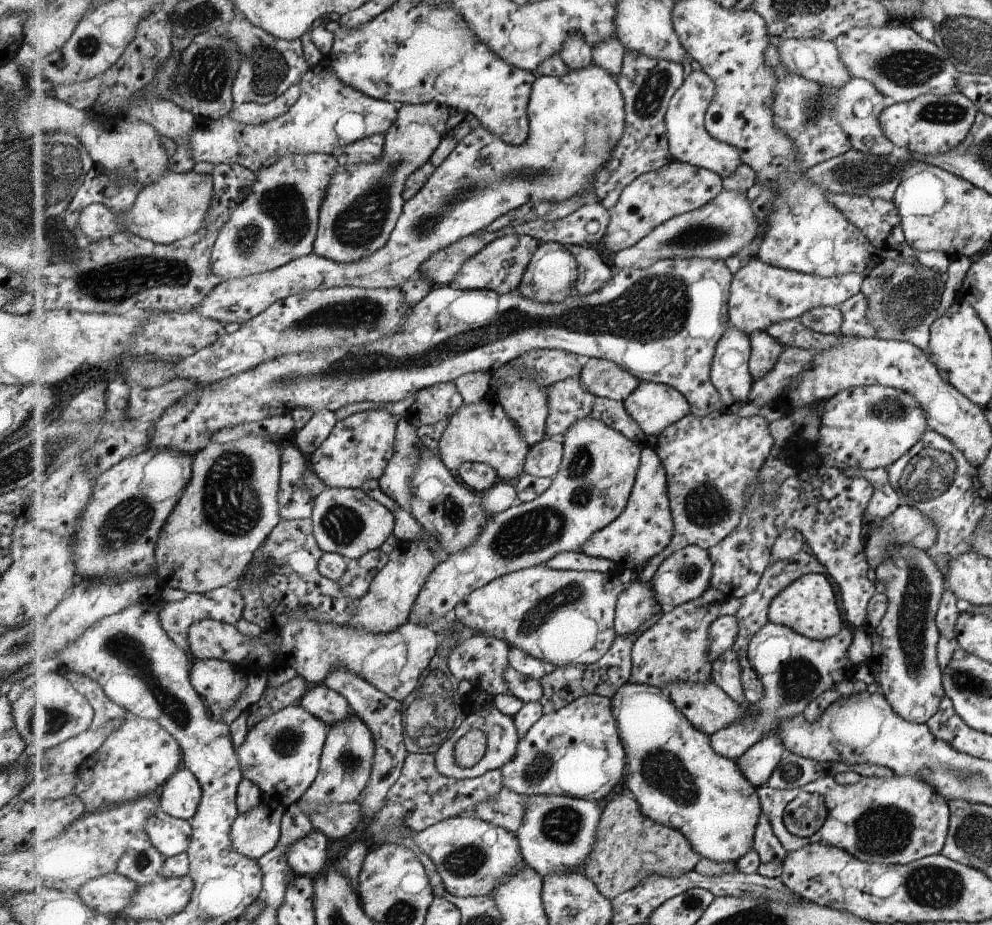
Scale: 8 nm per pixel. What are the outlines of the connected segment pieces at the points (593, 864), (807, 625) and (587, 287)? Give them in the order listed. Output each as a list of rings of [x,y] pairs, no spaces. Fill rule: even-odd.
[[[619,795],[610,801],[603,811],[594,852],[588,856],[588,861],[584,864],[584,874],[610,901],[634,889],[651,874],[677,878],[696,870],[696,866],[700,864],[703,857],[692,847],[692,843],[680,829],[666,827],[647,819],[636,799]],[[644,849],[649,849],[655,854],[657,864],[653,867],[643,862],[641,850]]]
[[[819,573],[800,576],[783,589],[768,606],[768,617],[771,623],[788,626],[812,639],[826,639],[839,634],[846,626],[841,614],[829,578]]]
[[[570,245],[569,249],[580,262],[580,278],[576,284],[579,294],[585,296],[596,293],[612,280],[613,270],[603,262],[603,258],[595,246]]]

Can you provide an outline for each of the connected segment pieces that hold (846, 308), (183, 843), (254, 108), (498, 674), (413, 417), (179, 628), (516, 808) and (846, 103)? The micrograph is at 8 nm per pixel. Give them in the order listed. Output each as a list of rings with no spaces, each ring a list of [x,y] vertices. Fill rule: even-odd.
[[[859,293],[841,303],[838,307],[844,314],[844,323],[840,334],[845,337],[875,337],[876,328],[868,319],[868,298]]]
[[[162,808],[150,814],[148,821],[145,823],[144,830],[150,836],[152,845],[167,858],[177,856],[181,853],[187,853],[192,841],[193,829],[191,822],[185,819],[175,818],[167,814]]]
[[[295,85],[289,88],[285,94],[273,100],[273,102],[262,105],[253,101],[234,103],[234,109],[229,116],[237,122],[246,125],[258,125],[264,122],[281,118],[297,104],[301,96],[301,86]]]
[[[473,635],[453,649],[448,656],[448,667],[459,681],[467,680],[474,690],[488,692],[496,697],[498,694],[509,693],[508,682],[504,679],[505,669],[509,666],[510,647],[505,638],[491,635]]]
[[[454,382],[421,390],[405,417],[416,426],[424,446],[439,458],[440,442],[456,412],[465,404]]]
[[[224,586],[206,593],[191,593],[174,603],[165,603],[160,611],[160,619],[167,634],[193,658],[190,651],[189,631],[196,622],[207,618],[218,618],[221,622],[236,625],[243,618],[245,600],[234,586]]]
[[[504,786],[493,798],[489,797],[478,804],[476,815],[485,822],[516,834],[523,824],[528,800],[528,795]]]
[[[853,77],[844,87],[835,88],[838,100],[835,116],[845,132],[850,136],[854,148],[877,156],[891,153],[894,146],[885,137],[878,118],[884,108],[892,105],[894,100],[884,97],[870,80],[859,77]]]

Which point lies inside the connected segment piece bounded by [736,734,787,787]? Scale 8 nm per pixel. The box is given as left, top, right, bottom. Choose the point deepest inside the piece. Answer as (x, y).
(759, 762)

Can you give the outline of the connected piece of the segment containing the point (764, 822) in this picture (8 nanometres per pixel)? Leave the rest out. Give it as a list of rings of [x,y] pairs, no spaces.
[[[765,812],[760,814],[755,842],[754,849],[759,853],[761,861],[758,873],[766,877],[781,878],[789,851],[783,848],[783,844],[775,836],[770,816]]]

